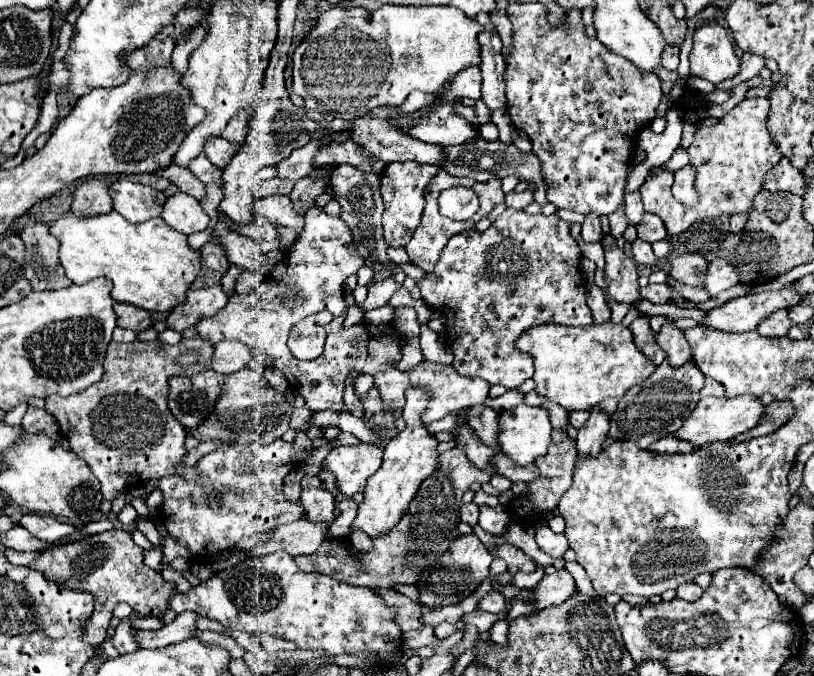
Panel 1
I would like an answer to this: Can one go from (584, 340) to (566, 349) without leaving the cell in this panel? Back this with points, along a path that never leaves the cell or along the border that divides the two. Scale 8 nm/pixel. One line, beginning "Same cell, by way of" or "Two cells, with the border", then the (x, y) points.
Same cell, by way of (575, 349)

